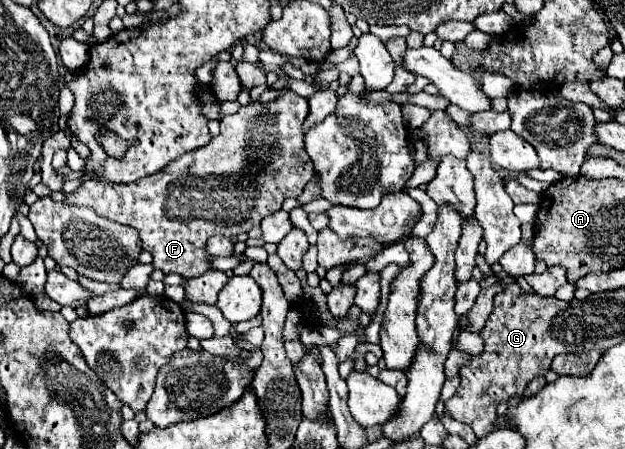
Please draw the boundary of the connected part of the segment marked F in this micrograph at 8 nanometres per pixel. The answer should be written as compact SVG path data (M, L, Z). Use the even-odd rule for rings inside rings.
M283 89L277 99L267 105L251 103L241 107L235 115L221 119L221 135L211 139L209 145L185 153L167 165L161 173L143 177L135 183L109 183L109 181L83 181L79 189L67 193L65 201L79 207L91 207L111 221L131 225L139 231L143 249L153 255L153 267L167 273L179 273L185 279L199 277L201 273L213 269L207 251L207 239L213 235L239 235L251 231L251 227L261 225L261 219L269 213L281 209L281 203L287 197L299 197L313 177L313 165L305 157L303 149L303 123L309 115L309 103L305 97L299 97L291 89ZM271 127L271 131L261 131Z

